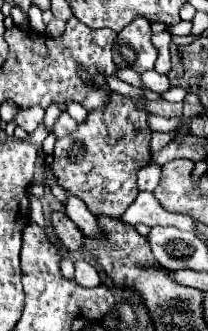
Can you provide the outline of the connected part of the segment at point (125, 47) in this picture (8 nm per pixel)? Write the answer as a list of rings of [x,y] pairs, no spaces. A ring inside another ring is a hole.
[[[134,18],[124,30],[118,32],[118,38],[114,40],[114,62],[120,68],[132,68],[138,74],[152,70],[158,50],[152,46],[150,38],[150,20]]]

